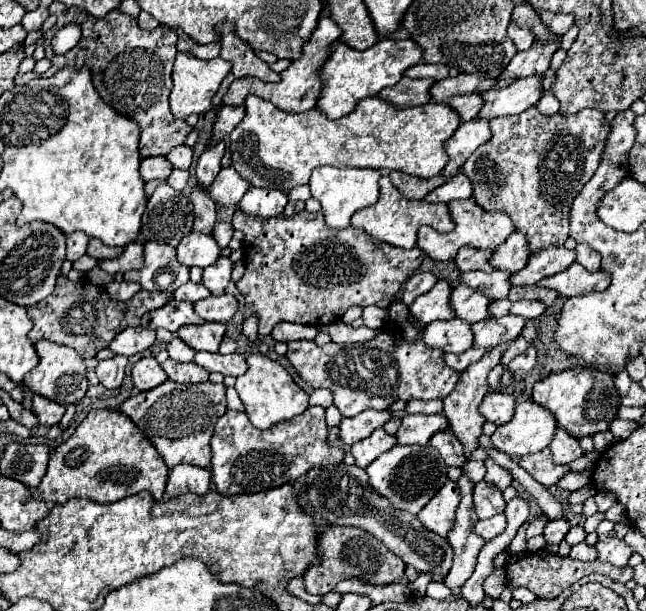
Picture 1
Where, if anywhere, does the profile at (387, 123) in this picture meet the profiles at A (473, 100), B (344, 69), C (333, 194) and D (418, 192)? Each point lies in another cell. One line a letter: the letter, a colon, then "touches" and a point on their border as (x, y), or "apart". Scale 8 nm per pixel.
A: touches (454, 111)
B: touches (344, 114)
C: touches (343, 167)
D: touches (412, 174)

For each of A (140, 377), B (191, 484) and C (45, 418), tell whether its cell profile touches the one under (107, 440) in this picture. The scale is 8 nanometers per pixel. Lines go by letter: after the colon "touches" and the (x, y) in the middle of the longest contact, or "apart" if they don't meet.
A: apart
B: touches (166, 483)
C: apart

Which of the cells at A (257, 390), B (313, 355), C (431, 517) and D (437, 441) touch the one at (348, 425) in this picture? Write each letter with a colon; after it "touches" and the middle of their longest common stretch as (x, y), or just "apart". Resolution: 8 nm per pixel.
A: apart
B: touches (364, 410)
C: apart
D: apart

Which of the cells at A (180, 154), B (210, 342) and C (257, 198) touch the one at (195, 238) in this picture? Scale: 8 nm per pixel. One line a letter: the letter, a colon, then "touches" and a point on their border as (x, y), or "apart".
A: apart
B: apart
C: apart

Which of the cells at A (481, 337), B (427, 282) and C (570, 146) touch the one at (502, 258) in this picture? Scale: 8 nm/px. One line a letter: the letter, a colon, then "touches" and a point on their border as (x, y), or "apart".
A: apart
B: apart
C: touches (525, 238)

